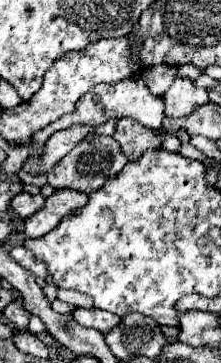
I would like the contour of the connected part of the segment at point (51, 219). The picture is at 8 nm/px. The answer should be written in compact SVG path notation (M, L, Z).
M60 188L52 196L46 198L44 206L26 218L24 234L26 238L40 238L60 224L64 214L70 214L88 204L88 194L84 192L70 192L70 188Z

